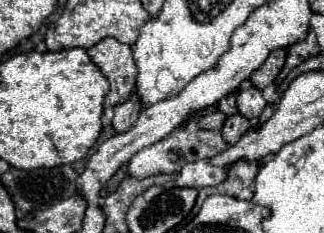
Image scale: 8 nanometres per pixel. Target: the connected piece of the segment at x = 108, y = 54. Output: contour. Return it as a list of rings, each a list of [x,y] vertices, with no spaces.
[[[103,39],[91,49],[87,49],[91,61],[99,67],[99,71],[109,79],[109,93],[105,95],[105,107],[123,103],[135,89],[137,67],[133,61],[133,51],[129,45],[119,43],[117,39]]]

